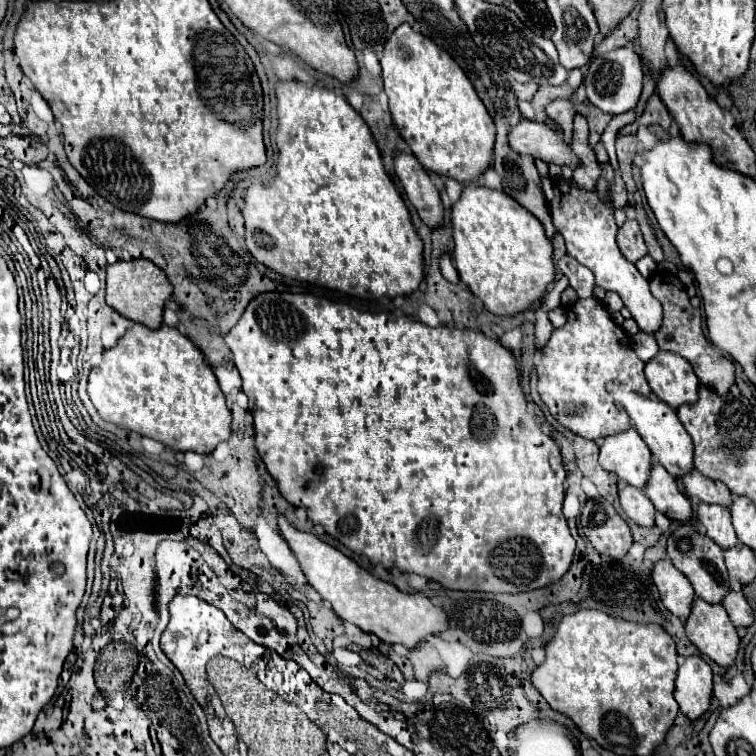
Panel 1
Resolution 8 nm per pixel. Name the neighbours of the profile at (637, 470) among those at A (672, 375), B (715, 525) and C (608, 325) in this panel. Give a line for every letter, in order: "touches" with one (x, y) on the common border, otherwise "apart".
A: apart
B: apart
C: touches (618, 432)

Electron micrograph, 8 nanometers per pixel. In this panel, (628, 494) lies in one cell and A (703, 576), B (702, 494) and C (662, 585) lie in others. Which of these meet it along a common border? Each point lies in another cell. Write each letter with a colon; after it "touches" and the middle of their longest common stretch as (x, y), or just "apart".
A: apart
B: apart
C: apart

